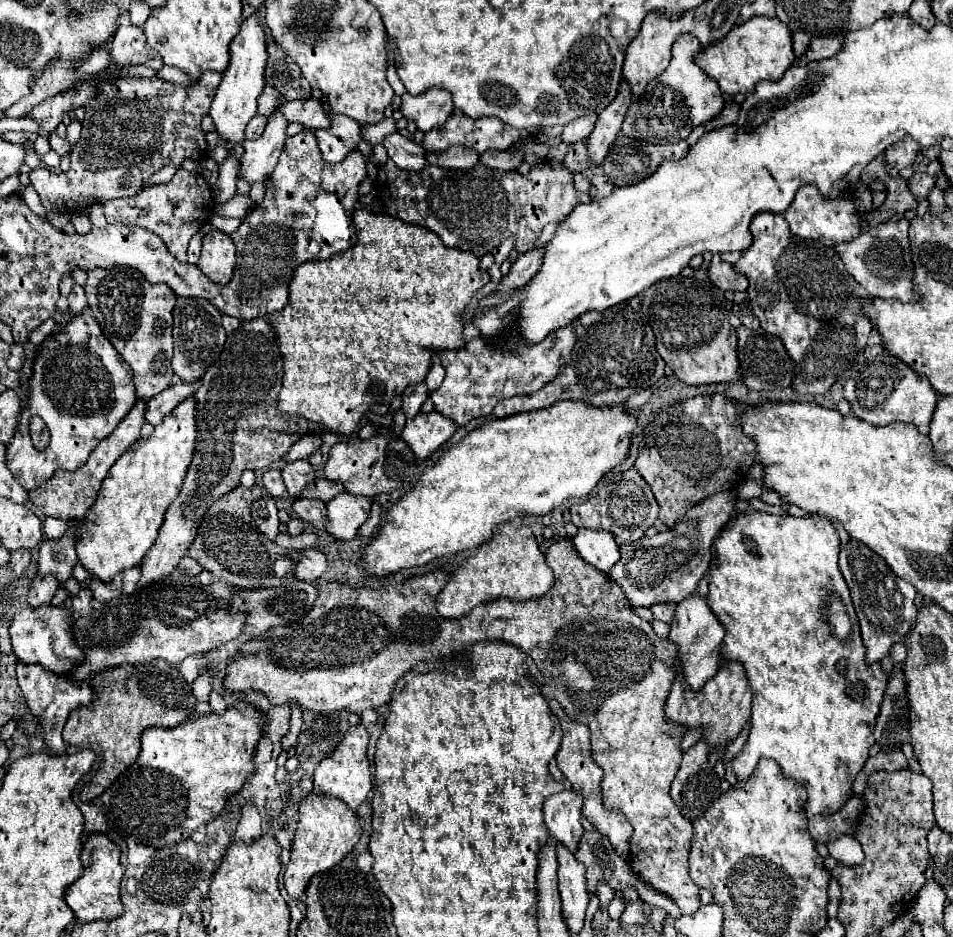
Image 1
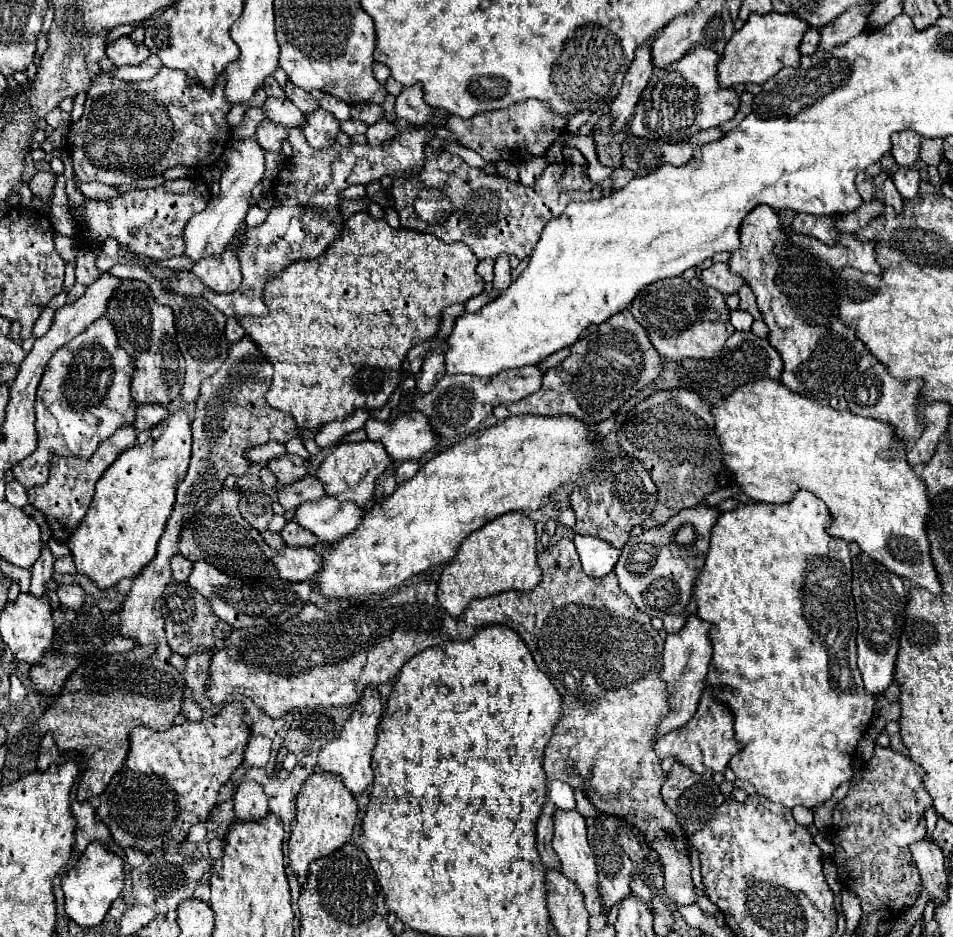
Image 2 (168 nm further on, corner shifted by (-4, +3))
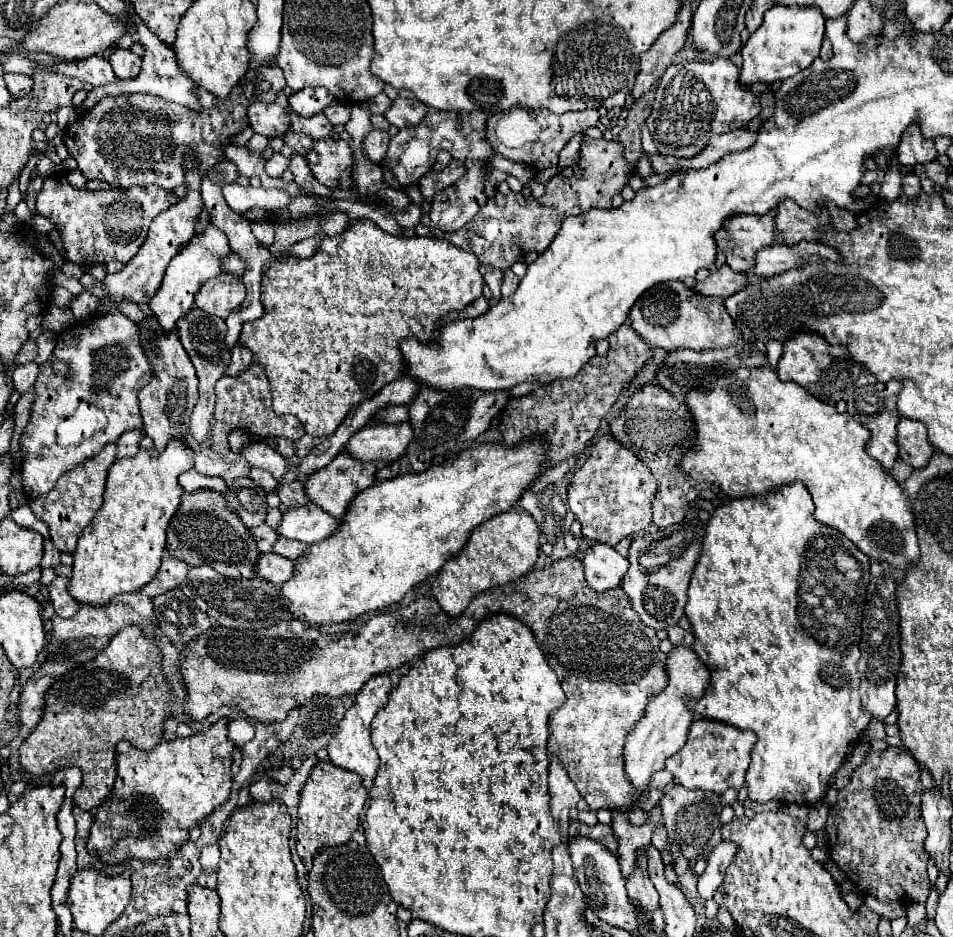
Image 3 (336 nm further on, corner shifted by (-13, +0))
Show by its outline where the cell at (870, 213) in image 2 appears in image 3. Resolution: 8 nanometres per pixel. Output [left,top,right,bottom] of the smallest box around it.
[828,203,856,231]

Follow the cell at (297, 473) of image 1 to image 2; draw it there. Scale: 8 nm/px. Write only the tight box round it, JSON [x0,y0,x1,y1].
[267,454,307,484]

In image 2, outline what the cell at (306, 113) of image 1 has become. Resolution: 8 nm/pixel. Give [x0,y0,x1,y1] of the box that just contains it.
[265,98,307,128]

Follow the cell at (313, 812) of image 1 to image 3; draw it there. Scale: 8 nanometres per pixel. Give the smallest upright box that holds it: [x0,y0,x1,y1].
[296,761,368,859]

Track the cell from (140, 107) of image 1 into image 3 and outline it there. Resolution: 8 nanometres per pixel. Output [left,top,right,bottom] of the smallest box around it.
[64,85,250,191]

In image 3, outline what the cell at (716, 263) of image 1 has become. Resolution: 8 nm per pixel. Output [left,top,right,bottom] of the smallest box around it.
[692,265,748,299]

